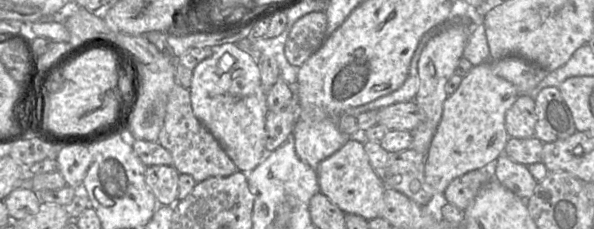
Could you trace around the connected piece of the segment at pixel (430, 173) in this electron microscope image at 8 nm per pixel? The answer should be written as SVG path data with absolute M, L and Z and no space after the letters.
M490 60L473 66L457 90L448 95L443 104L443 114L432 138L425 158L425 181L435 193L444 193L450 182L465 173L484 167L491 167L504 153L510 138L505 127L505 115L520 96L519 91L509 81L497 76L490 67Z

